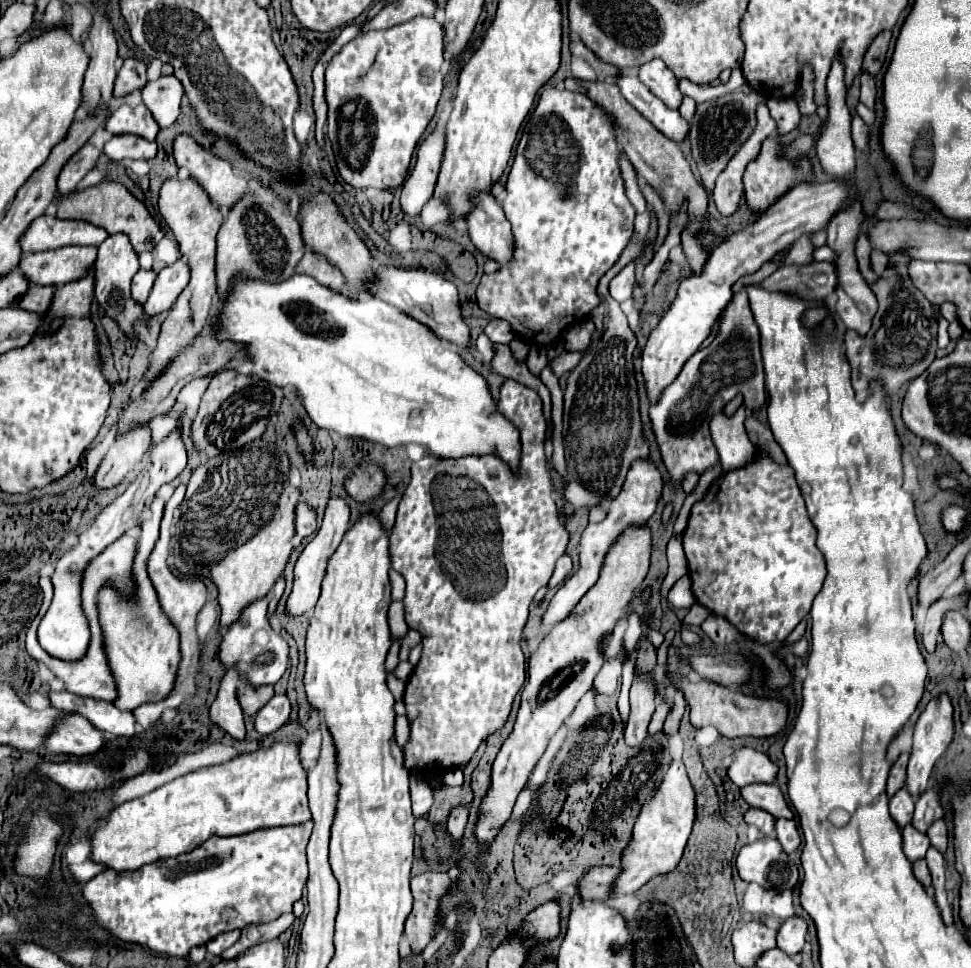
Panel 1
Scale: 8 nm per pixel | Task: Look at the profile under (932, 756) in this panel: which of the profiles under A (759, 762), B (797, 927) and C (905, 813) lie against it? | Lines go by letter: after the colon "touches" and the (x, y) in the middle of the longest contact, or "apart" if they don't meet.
A: apart
B: apart
C: touches (910, 792)

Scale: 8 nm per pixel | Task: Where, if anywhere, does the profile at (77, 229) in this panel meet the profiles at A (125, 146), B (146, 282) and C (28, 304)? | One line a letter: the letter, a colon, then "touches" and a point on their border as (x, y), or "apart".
A: apart
B: apart
C: apart

